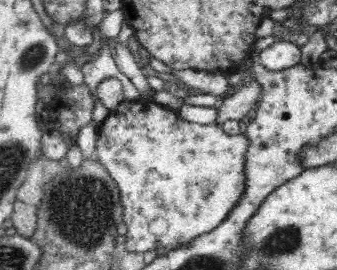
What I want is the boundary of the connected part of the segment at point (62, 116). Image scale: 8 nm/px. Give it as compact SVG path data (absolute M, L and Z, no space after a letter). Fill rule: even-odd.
M83 82L79 86L72 83L54 84L57 92L51 104L45 106L49 114L43 130L57 130L68 144L77 145L80 131L93 122L93 109L97 100Z

